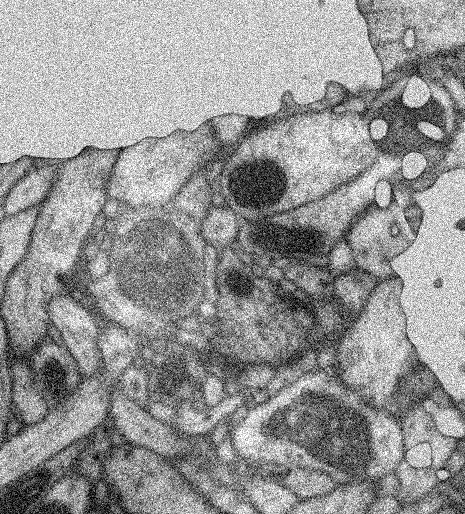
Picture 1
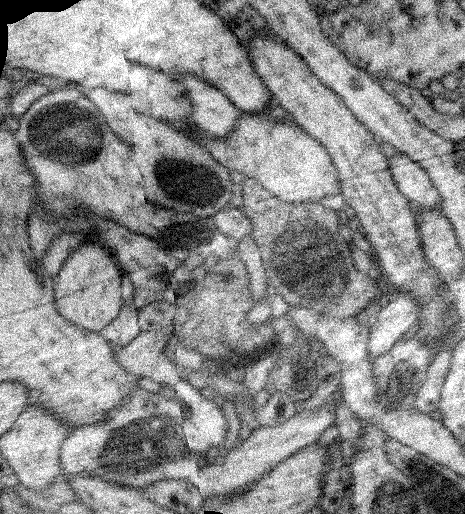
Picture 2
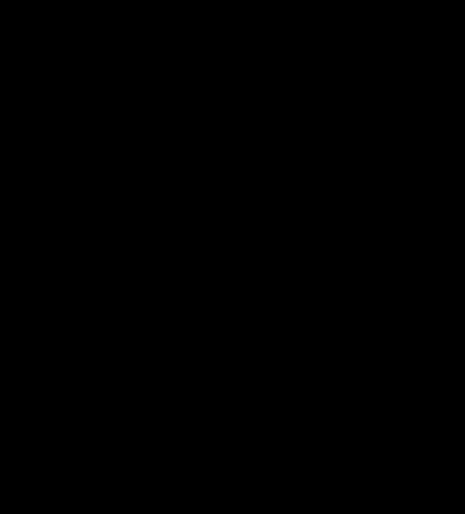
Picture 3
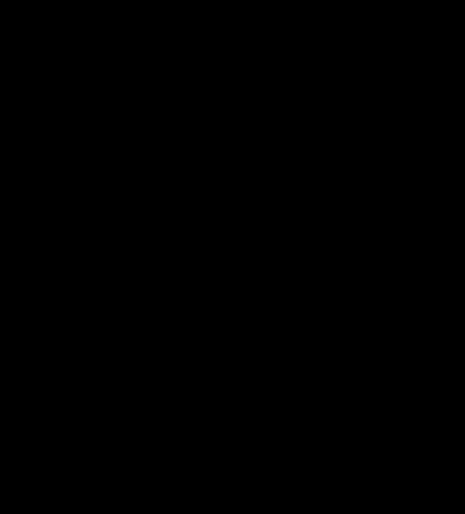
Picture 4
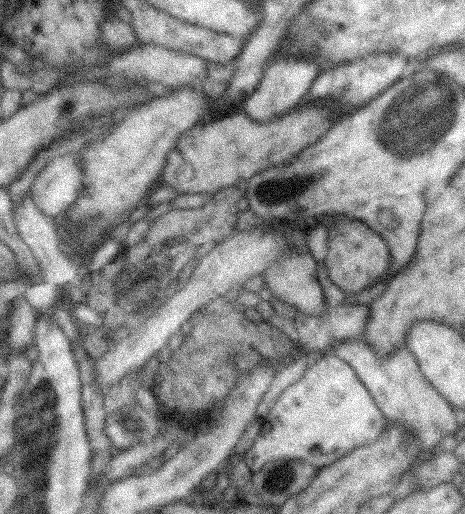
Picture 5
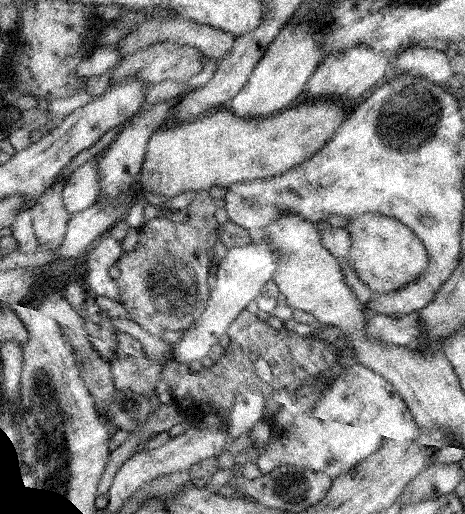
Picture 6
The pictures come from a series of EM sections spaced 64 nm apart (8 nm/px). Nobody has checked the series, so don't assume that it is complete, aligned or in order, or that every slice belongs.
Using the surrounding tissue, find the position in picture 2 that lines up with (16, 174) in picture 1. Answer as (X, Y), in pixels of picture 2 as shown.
(431, 167)

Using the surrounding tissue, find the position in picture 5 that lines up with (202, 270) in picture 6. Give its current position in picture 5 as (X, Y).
(178, 260)

